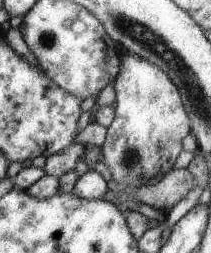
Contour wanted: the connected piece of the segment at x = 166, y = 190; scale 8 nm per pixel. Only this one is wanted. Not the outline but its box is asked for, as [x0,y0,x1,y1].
[133,169,195,212]

